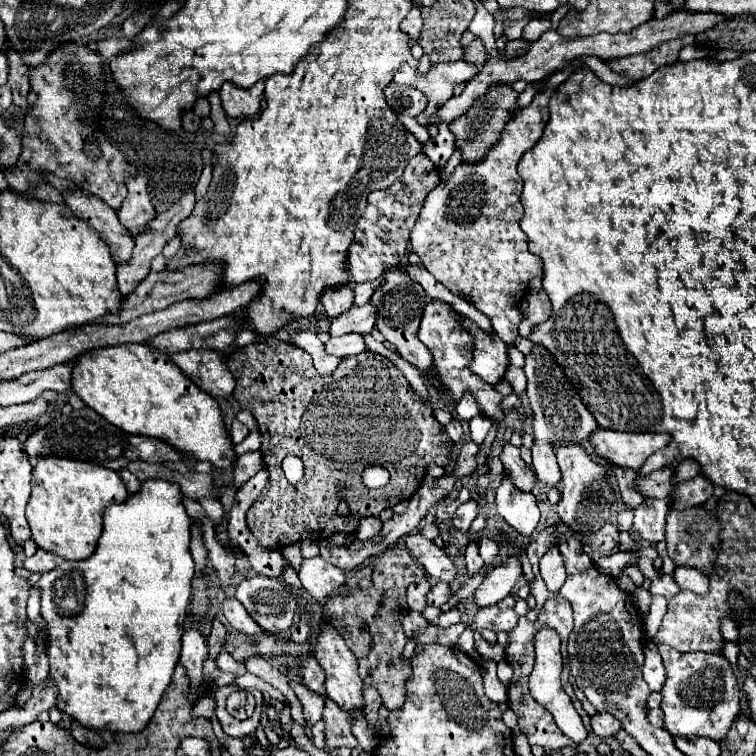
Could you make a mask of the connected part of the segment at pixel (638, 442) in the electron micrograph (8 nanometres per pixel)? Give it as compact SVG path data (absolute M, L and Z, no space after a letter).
M601 429L591 435L589 443L595 455L613 467L639 471L649 455L669 445L665 433L617 433Z

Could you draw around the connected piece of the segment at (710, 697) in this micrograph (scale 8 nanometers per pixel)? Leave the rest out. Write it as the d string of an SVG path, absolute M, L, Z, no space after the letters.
M657 645L663 665L667 671L665 685L661 689L663 701L663 729L673 739L677 737L709 737L721 741L727 735L731 723L739 715L741 687L737 685L735 673L723 655L713 653L681 653L667 645Z

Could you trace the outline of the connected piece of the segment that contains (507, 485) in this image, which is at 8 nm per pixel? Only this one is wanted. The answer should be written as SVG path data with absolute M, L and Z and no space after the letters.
M503 477L497 489L497 511L523 539L531 537L539 523L539 507L533 493L517 491L507 477Z

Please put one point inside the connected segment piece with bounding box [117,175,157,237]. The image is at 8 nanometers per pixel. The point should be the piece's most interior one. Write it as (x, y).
(136, 211)

